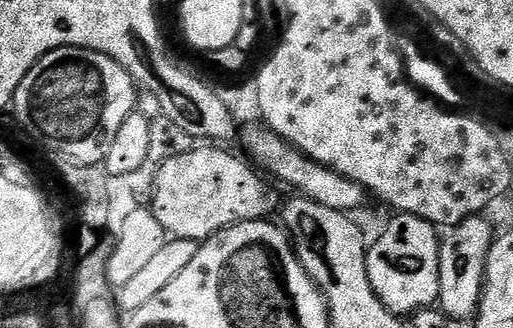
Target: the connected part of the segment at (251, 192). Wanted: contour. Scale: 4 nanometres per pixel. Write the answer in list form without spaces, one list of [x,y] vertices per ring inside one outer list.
[[[194,146],[189,152],[171,158],[158,167],[154,179],[154,194],[151,203],[155,218],[163,225],[163,230],[170,237],[178,240],[208,240],[219,230],[235,226],[248,220],[263,220],[272,217],[273,192],[266,177],[248,159],[240,155],[232,156],[224,152],[221,146]]]

